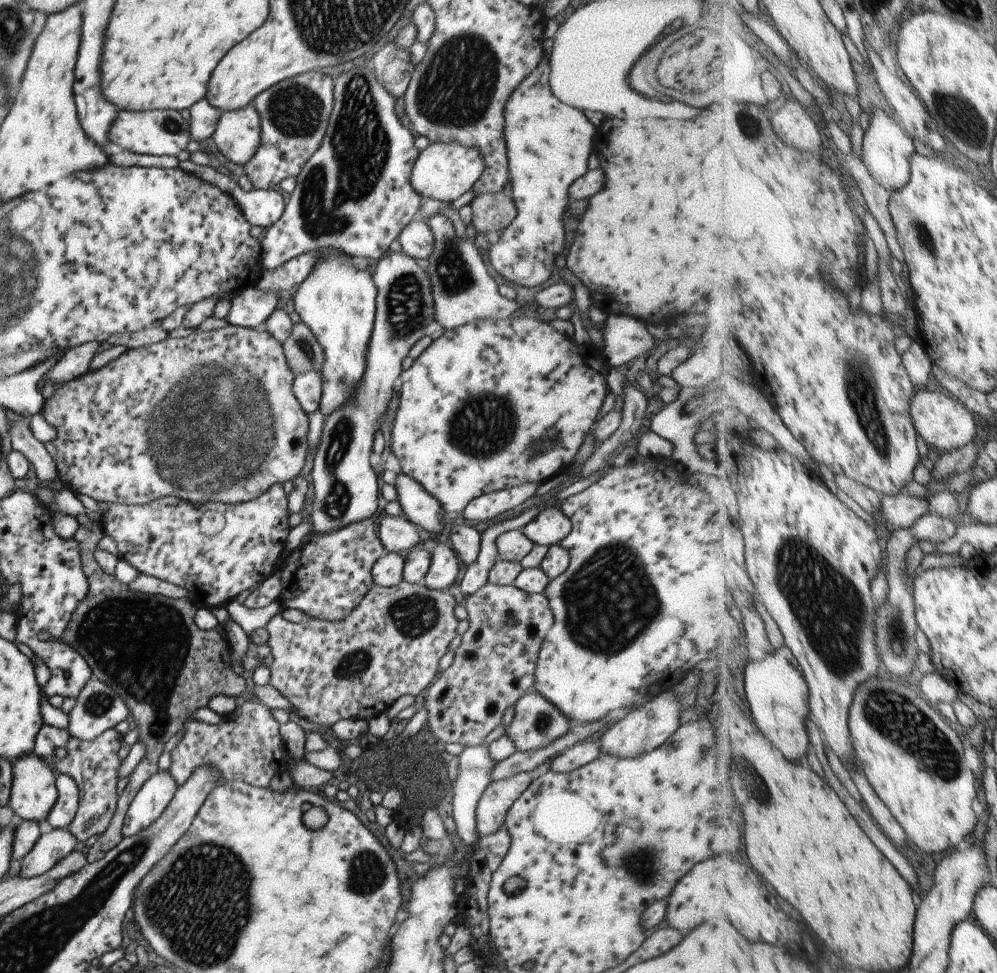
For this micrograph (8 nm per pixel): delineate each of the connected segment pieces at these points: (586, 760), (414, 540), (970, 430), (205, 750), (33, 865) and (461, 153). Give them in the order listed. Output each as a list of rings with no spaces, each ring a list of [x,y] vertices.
[[[584,739],[555,755],[551,760],[549,770],[566,774],[566,772],[572,772],[572,770],[578,770],[578,768],[590,764],[601,754],[602,750],[600,750],[598,741]]]
[[[386,515],[380,521],[378,538],[388,553],[406,552],[425,541],[423,536],[418,535],[418,527],[404,515]]]
[[[921,390],[912,404],[912,416],[916,420],[916,430],[926,441],[930,450],[944,450],[946,453],[967,447],[970,443],[976,442],[974,438],[978,434],[978,420],[964,406],[961,400],[952,396],[950,392],[932,392],[932,390]]]
[[[256,698],[244,702],[242,706],[236,708],[236,712],[224,719],[220,724],[208,724],[196,716],[190,716],[180,730],[183,731],[182,737],[176,747],[170,752],[172,763],[169,772],[172,778],[176,780],[176,784],[182,786],[188,780],[188,776],[192,776],[200,766],[212,766],[218,768],[222,773],[222,778],[218,780],[218,785],[224,782],[242,779],[248,781],[250,785],[262,788],[271,786],[270,780],[274,776],[280,776],[290,768],[290,752],[280,736],[281,721],[277,716],[273,715],[268,706],[264,705]]]
[[[53,829],[50,833],[43,834],[34,848],[21,859],[20,870],[16,875],[32,878],[48,872],[54,863],[60,862],[75,850],[78,841],[66,829]]]
[[[433,142],[418,154],[418,158],[412,166],[410,182],[424,201],[435,199],[452,202],[467,190],[472,189],[474,182],[480,178],[482,170],[484,170],[484,156],[478,148],[466,148],[462,144]]]

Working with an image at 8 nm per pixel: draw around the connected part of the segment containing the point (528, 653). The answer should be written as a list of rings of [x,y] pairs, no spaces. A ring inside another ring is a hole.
[[[486,583],[482,588],[479,588],[474,594],[468,596],[462,603],[468,612],[468,623],[469,627],[462,636],[462,642],[460,646],[454,652],[454,660],[450,664],[449,668],[438,673],[435,681],[425,690],[427,692],[425,696],[424,706],[427,709],[428,715],[426,720],[427,728],[429,732],[436,736],[438,747],[442,747],[448,742],[458,742],[463,746],[474,746],[479,745],[482,740],[492,732],[495,728],[501,724],[502,716],[507,708],[514,705],[519,698],[522,698],[526,693],[533,689],[534,676],[536,676],[536,661],[540,645],[542,644],[543,638],[546,638],[548,631],[554,624],[554,614],[552,608],[550,608],[550,602],[545,593],[527,593],[516,586],[512,585],[494,585],[492,583]]]

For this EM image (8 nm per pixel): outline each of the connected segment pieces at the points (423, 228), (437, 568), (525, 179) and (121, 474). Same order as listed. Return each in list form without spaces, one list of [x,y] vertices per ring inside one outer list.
[[[414,220],[400,232],[398,242],[402,246],[401,253],[413,259],[428,259],[434,248],[434,236],[425,220]]]
[[[431,543],[432,558],[430,566],[422,584],[429,589],[447,590],[454,584],[460,570],[459,560],[455,556],[454,548],[449,548],[443,543]]]
[[[542,54],[540,66],[516,86],[504,106],[506,158],[517,213],[512,224],[500,232],[496,244],[484,244],[487,264],[499,280],[528,288],[540,288],[555,273],[552,266],[566,244],[562,218],[568,190],[574,180],[586,174],[596,134],[584,112],[554,96],[549,76],[549,59]]]
[[[226,325],[224,328],[219,328],[216,330],[211,330],[210,332],[195,332],[190,333],[189,336],[181,337],[181,338],[171,338],[166,337],[164,340],[159,341],[157,343],[151,344],[149,346],[144,346],[136,349],[127,349],[124,354],[112,358],[110,364],[106,364],[104,368],[100,368],[98,371],[90,371],[88,374],[81,376],[80,378],[75,378],[74,380],[62,383],[62,386],[54,392],[54,394],[45,400],[44,408],[41,412],[44,412],[44,418],[46,422],[56,430],[56,436],[52,438],[52,440],[48,440],[46,444],[44,444],[44,448],[48,451],[48,454],[54,459],[54,462],[57,466],[57,476],[59,480],[67,486],[74,493],[86,494],[86,496],[90,496],[90,498],[94,498],[98,503],[109,502],[109,504],[123,504],[126,506],[134,506],[139,504],[146,504],[152,502],[153,500],[158,500],[162,497],[174,496],[180,499],[188,500],[188,502],[192,502],[192,504],[196,506],[202,506],[208,502],[224,502],[224,504],[240,504],[240,502],[246,502],[249,500],[254,500],[260,494],[264,494],[272,484],[284,484],[287,480],[293,480],[298,477],[298,474],[302,472],[302,468],[304,468],[304,462],[306,462],[306,454],[308,454],[308,433],[309,433],[309,420],[308,415],[302,410],[300,403],[296,400],[296,397],[293,393],[293,380],[294,374],[290,370],[288,366],[288,362],[286,362],[284,351],[282,345],[272,334],[270,334],[267,330],[256,330],[252,328],[239,327],[239,326],[230,326]]]

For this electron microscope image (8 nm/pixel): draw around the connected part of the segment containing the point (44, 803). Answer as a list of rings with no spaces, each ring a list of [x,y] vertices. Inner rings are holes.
[[[36,754],[16,758],[12,765],[12,788],[10,806],[21,820],[40,821],[52,810],[58,798],[55,785],[57,777],[48,762]]]

